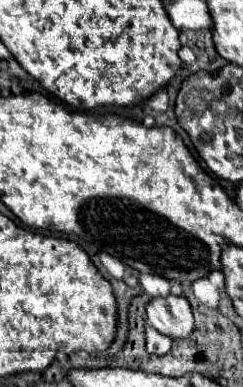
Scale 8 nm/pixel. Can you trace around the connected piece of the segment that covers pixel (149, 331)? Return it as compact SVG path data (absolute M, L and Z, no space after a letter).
M145 327L145 339L147 339L147 351L155 355L165 355L173 345L173 339L169 339L167 335L161 335L153 327Z

